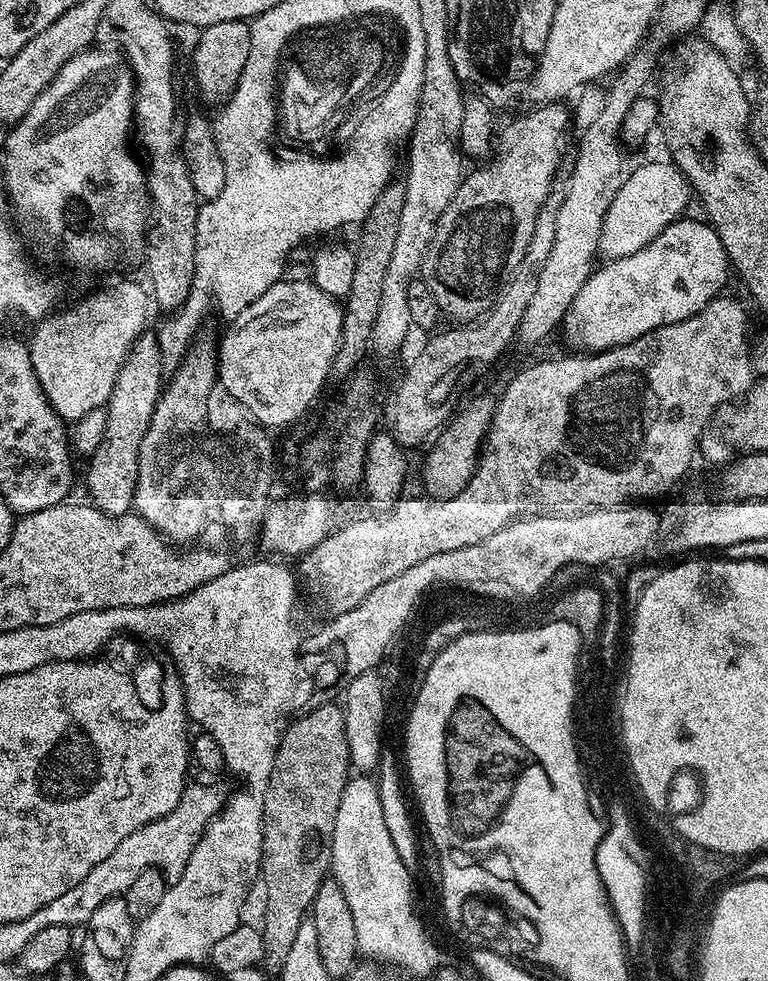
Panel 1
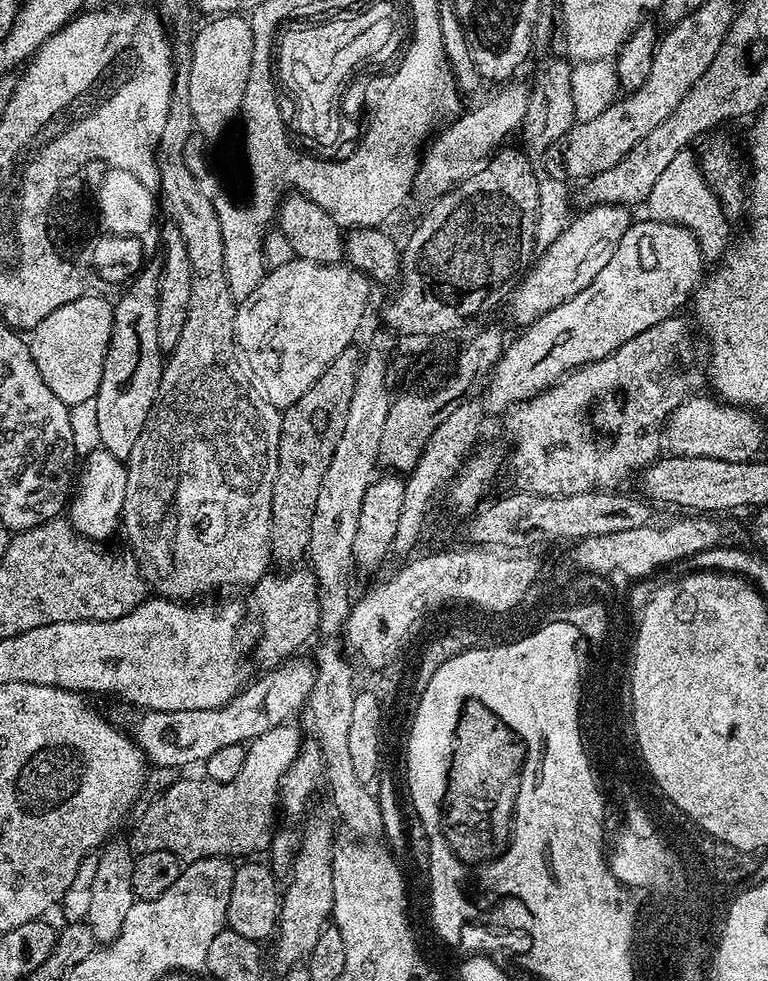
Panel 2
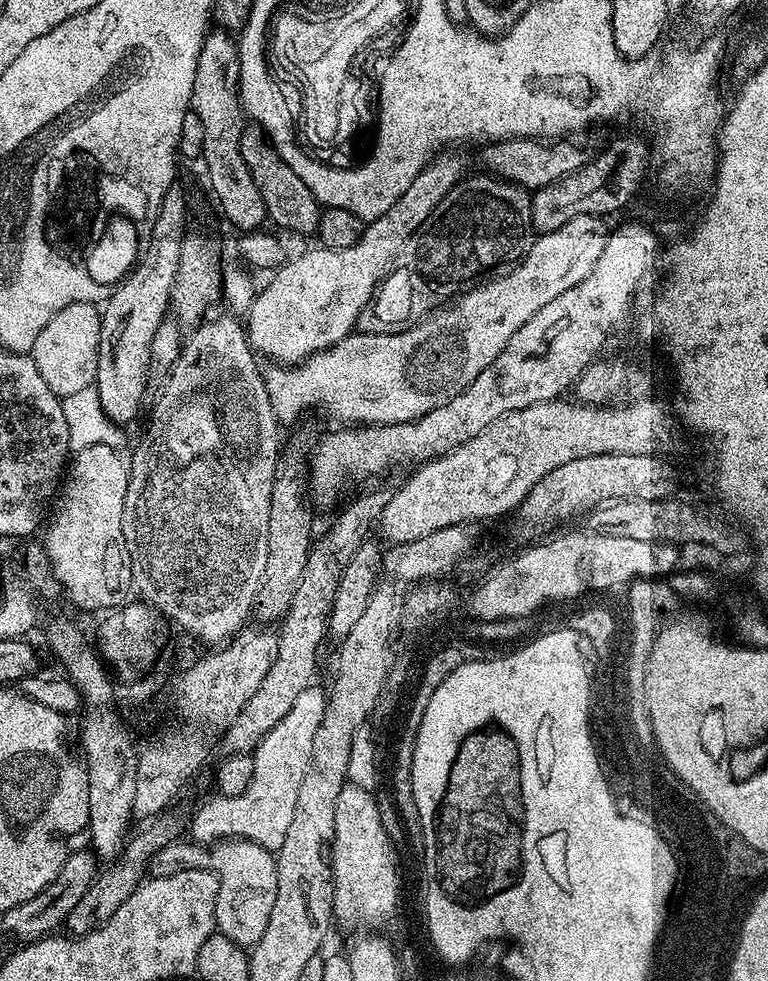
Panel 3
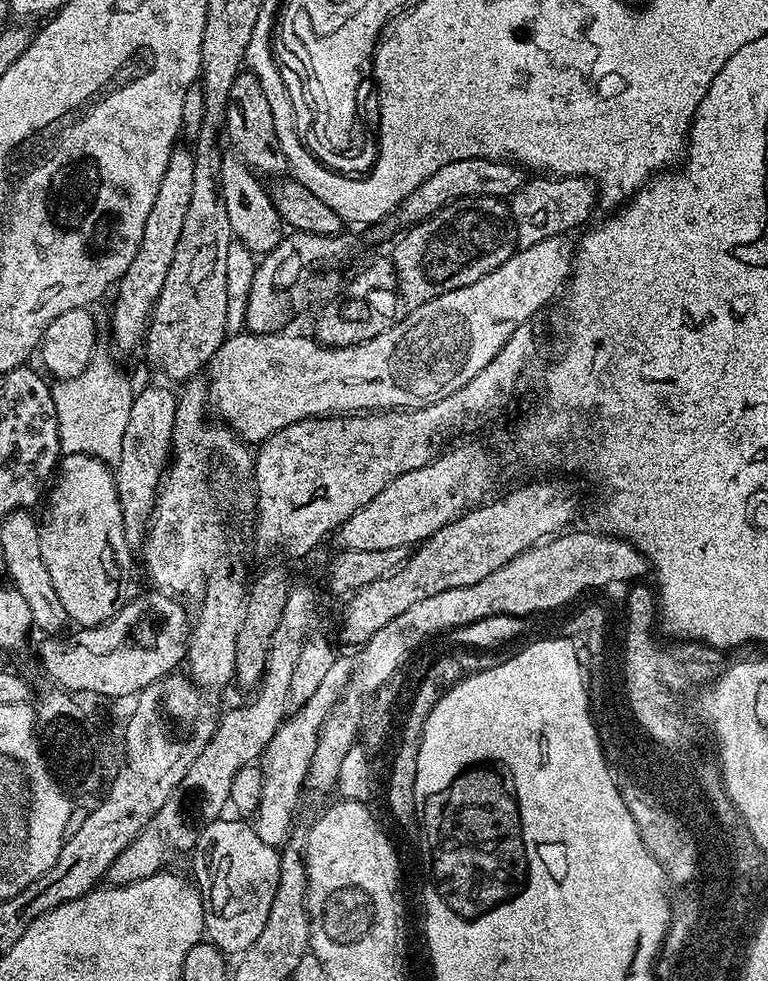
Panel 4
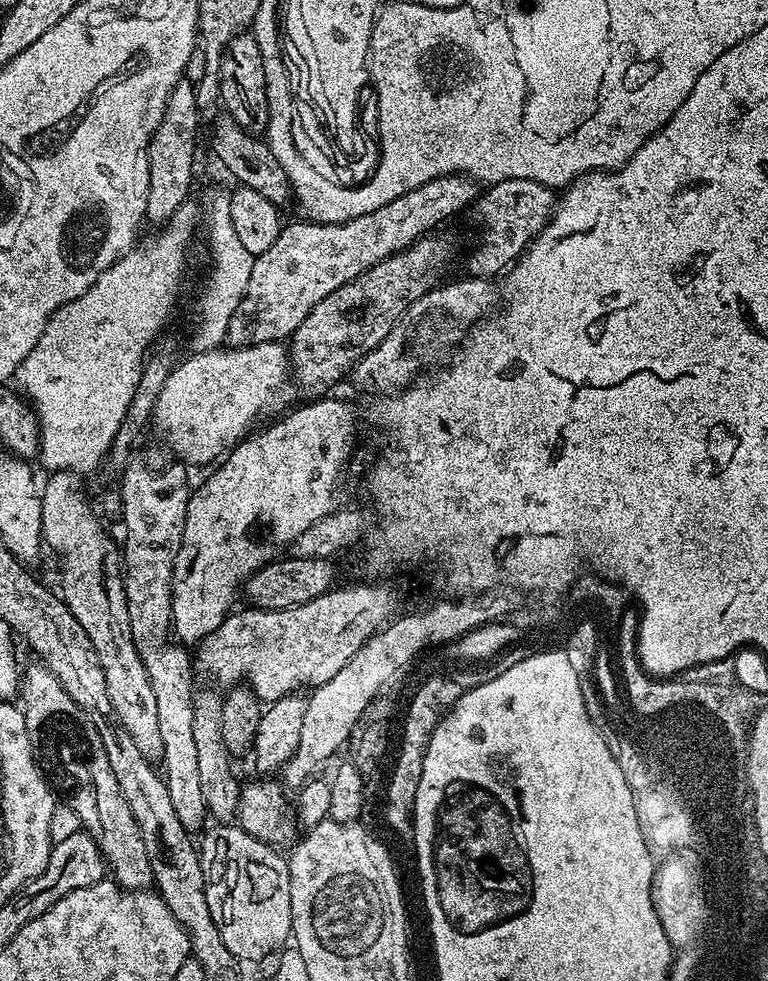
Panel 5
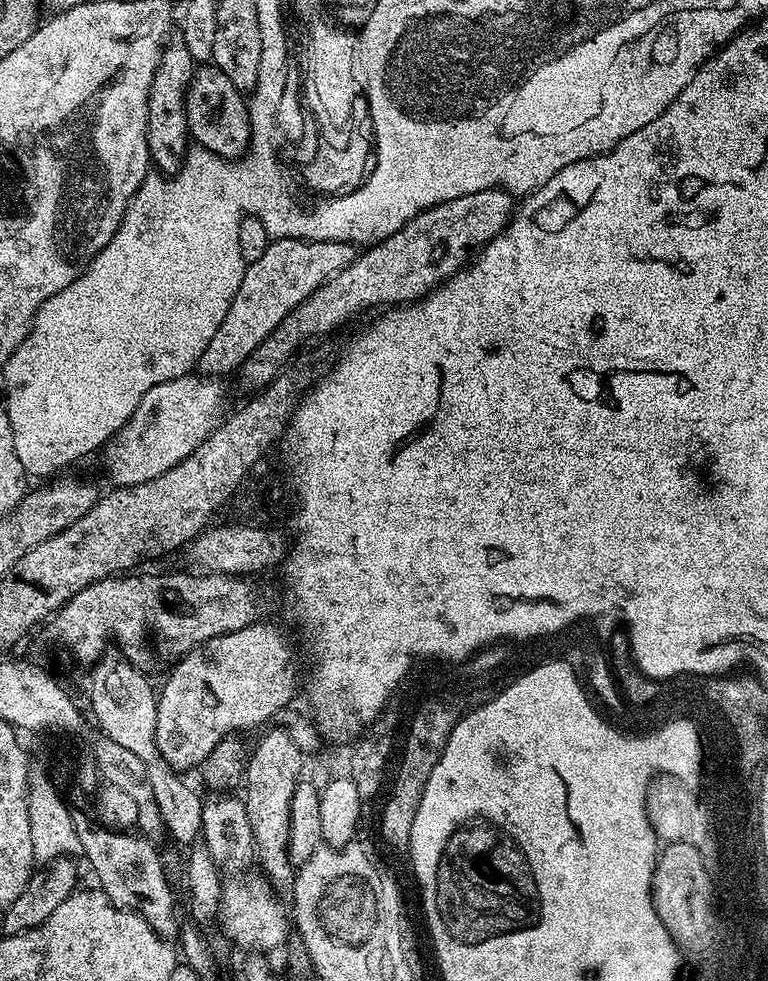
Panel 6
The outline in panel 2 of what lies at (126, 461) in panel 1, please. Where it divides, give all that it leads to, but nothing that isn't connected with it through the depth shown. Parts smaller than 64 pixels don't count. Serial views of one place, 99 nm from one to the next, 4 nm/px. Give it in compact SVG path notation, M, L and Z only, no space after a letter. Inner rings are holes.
M145 263L135 279L119 293L120 301L115 301L112 310L112 333L95 402L100 448L123 462L127 461L130 450L134 450L134 442L138 442L138 434L142 434L146 426L166 363L165 353L158 346L159 281L160 264Z

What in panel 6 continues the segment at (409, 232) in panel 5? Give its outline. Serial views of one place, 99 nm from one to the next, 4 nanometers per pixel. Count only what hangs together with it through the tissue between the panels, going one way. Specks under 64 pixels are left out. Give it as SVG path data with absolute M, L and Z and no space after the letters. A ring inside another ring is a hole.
M273 239L262 254L262 258L251 261L245 267L240 289L230 302L230 310L226 318L222 318L222 326L218 326L214 338L210 338L206 350L202 350L202 358L198 365L199 371L209 378L225 378L224 376L230 375L235 368L236 371L243 369L245 362L254 354L254 350L258 350L258 346L262 346L262 342L266 342L266 338L274 334L278 322L282 322L282 318L286 318L290 310L306 302L306 298L314 294L314 290L321 288L330 277L338 274L351 260L356 259L357 255L357 249L353 245L342 242Z

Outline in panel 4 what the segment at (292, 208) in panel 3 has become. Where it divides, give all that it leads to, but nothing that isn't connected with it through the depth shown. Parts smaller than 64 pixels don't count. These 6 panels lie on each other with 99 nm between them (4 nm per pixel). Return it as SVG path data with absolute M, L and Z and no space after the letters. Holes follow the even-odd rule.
M244 70L234 78L230 86L228 109L225 114L226 136L232 139L235 155L243 160L253 172L268 178L280 178L289 171L288 159L278 142L278 130L274 130L277 113L274 104L266 102L260 80L251 71Z

